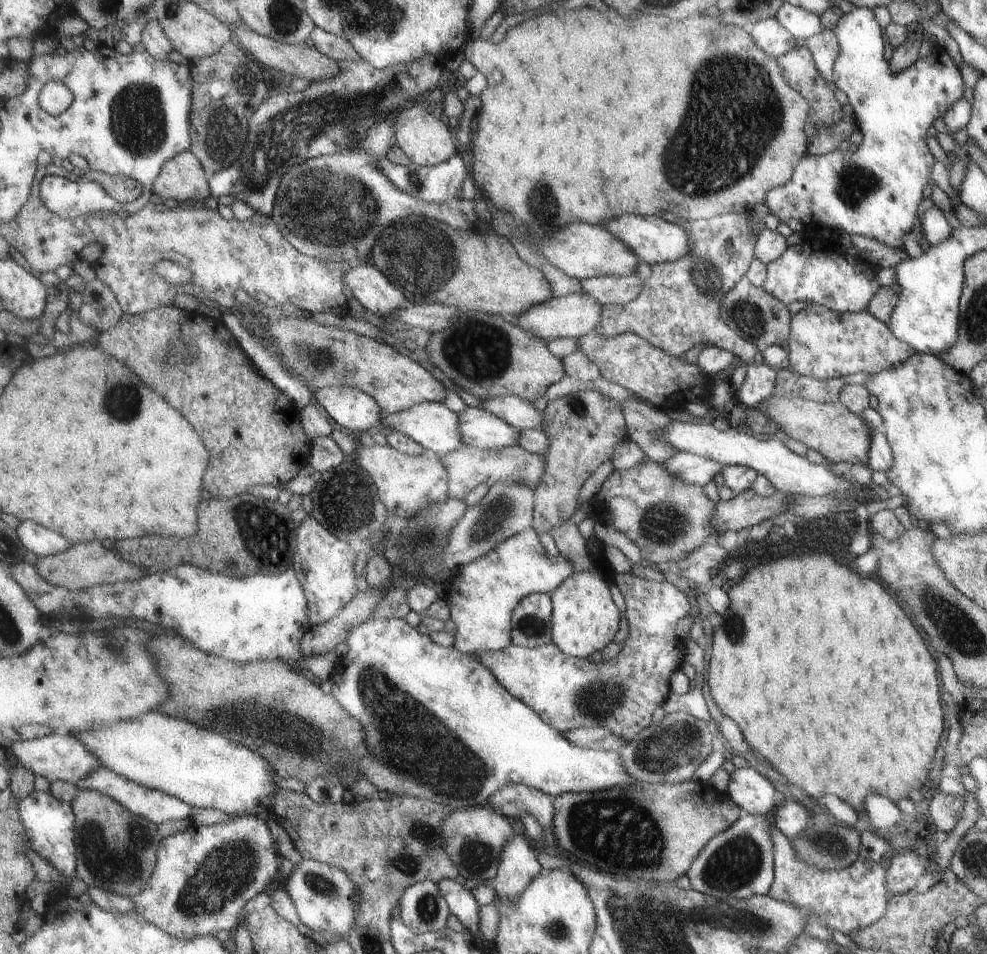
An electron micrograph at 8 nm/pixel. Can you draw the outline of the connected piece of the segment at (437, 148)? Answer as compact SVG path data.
M425 100L405 106L399 116L395 118L395 132L397 132L397 146L401 146L413 164L421 164L421 166L437 166L443 162L449 162L449 158L453 158L457 152L455 138L451 134L451 128L445 124L445 116L437 118L433 116L431 108L427 106Z

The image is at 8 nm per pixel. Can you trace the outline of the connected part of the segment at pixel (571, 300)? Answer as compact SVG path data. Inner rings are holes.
M571 294L571 296L563 296L563 298L553 298L549 302L545 302L543 306L537 306L535 310L529 310L527 314L519 316L519 318L507 318L515 324L519 324L521 328L541 336L541 338L547 338L549 342L553 340L559 340L559 338L583 338L591 332L597 330L597 326L601 324L603 320L603 304L593 298L593 296L587 296L587 294Z

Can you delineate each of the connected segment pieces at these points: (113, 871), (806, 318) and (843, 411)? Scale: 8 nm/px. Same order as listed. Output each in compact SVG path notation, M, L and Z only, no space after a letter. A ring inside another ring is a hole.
M81 788L71 806L77 812L77 876L89 888L101 886L129 898L145 892L159 860L161 834L157 832L157 824L127 810L109 794L91 788Z
M809 304L791 318L791 332L787 342L787 370L797 376L811 376L817 380L837 380L847 374L867 372L877 374L905 362L915 350L891 336L889 326L867 312L835 312L825 306Z
M767 398L759 404L761 412L777 422L779 432L789 440L805 444L809 450L819 452L829 462L849 462L849 464L867 464L867 452L871 442L871 426L863 416L853 414L847 408L833 404L819 404L805 398Z

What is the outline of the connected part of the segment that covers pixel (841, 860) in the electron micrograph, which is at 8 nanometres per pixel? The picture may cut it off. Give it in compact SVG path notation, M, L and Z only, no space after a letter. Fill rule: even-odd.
M831 822L831 826L813 824L791 840L791 846L799 860L821 870L839 870L859 858L861 832L839 822Z

